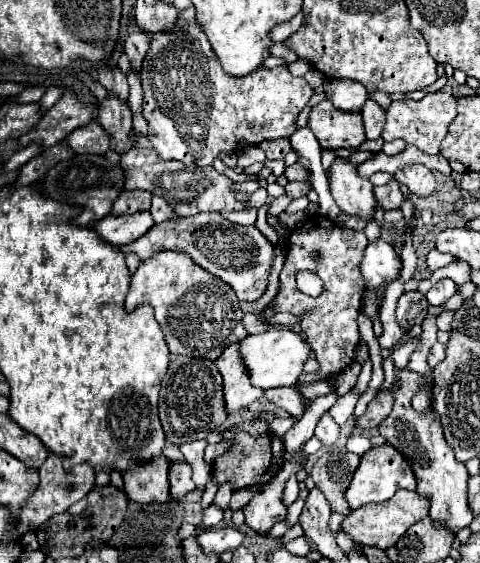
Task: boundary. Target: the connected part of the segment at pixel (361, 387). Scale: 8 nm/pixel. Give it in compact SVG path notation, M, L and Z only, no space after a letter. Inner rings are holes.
M367 358L365 364L361 367L361 373L359 375L358 381L354 387L356 391L359 393L363 393L369 384L372 374L372 364L370 358Z

